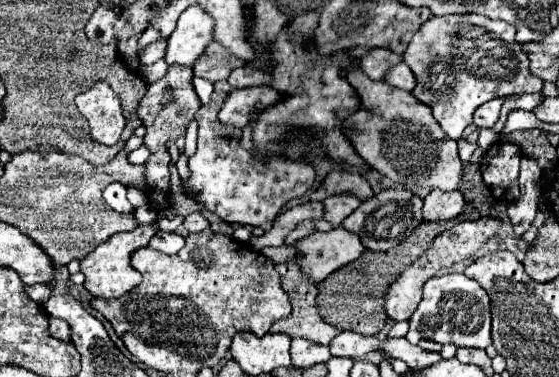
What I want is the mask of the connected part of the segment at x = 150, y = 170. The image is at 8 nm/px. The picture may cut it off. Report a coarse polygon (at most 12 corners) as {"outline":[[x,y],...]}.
{"outline":[[169,65],[147,85],[139,117],[149,195],[169,207],[171,161],[165,143],[185,135],[201,101],[193,65]]}

